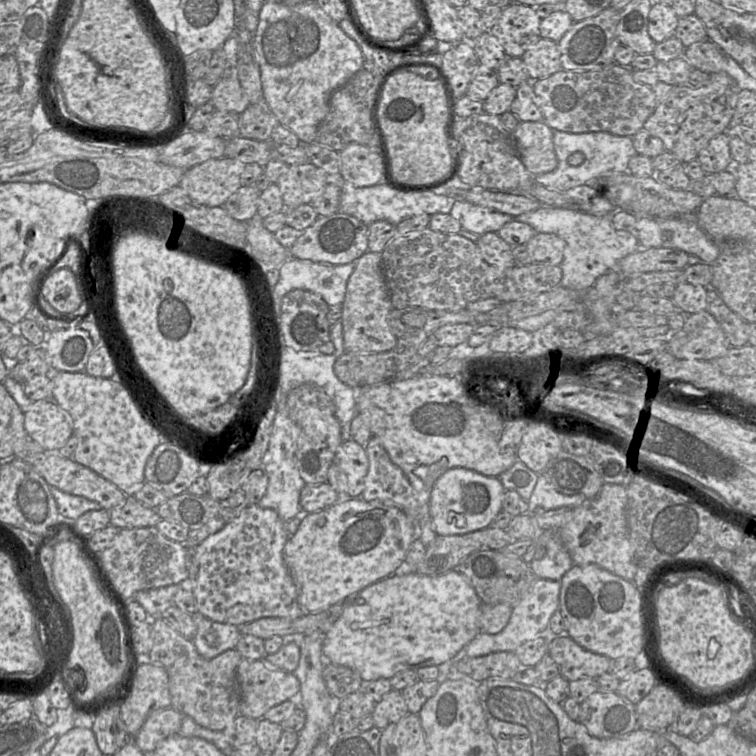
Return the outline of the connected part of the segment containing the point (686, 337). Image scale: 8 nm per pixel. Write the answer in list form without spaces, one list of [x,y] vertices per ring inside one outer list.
[[[706,309],[686,316],[683,327],[668,336],[666,351],[677,359],[715,361],[729,348],[723,330]]]

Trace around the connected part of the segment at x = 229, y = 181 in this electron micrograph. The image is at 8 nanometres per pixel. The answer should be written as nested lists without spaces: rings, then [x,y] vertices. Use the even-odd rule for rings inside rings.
[[[230,157],[209,159],[186,170],[180,186],[198,203],[218,207],[236,193],[245,163]]]

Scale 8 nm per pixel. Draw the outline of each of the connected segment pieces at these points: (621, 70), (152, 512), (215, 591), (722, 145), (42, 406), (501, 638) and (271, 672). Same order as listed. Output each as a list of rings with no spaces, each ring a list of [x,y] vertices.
[[[617,63],[597,71],[561,69],[545,79],[533,81],[533,90],[542,121],[553,131],[608,132],[632,137],[644,129],[645,122],[657,107],[653,88],[636,82],[631,68]]]
[[[133,496],[123,506],[109,510],[110,525],[119,529],[155,527],[161,520],[155,509],[145,507]]]
[[[249,505],[237,518],[203,540],[194,549],[197,576],[192,593],[197,612],[212,621],[236,626],[264,617],[302,616],[296,585],[283,559],[288,539],[285,521],[276,511]]]
[[[725,132],[713,138],[700,153],[697,160],[706,174],[733,169],[734,163],[730,152],[730,134]]]
[[[54,400],[32,402],[24,413],[24,428],[48,452],[58,452],[73,435],[69,417]]]
[[[536,579],[519,602],[512,607],[511,617],[505,628],[497,634],[479,632],[452,658],[452,663],[457,663],[464,658],[479,657],[495,652],[514,652],[524,642],[548,635],[549,620],[559,609],[559,593],[560,581]]]
[[[243,658],[237,667],[237,679],[241,691],[239,715],[263,719],[264,714],[272,707],[289,700],[300,691],[300,683],[293,672],[277,669],[263,659],[248,660]]]

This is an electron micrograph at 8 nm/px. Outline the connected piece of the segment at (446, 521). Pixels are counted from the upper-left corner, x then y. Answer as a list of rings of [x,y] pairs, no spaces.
[[[451,468],[434,483],[429,513],[437,535],[450,536],[483,530],[502,509],[505,489],[498,477],[487,477],[465,468]]]

